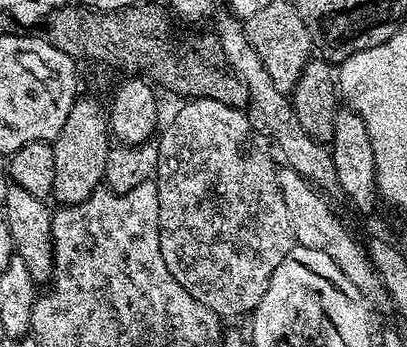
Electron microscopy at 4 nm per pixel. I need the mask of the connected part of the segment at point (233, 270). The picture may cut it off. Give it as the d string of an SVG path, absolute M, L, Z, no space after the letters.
M196 98L190 100L190 104L183 105L174 114L173 121L166 128L164 125L160 129L159 139L156 141L159 150L159 162L155 177L159 194L159 250L163 254L163 262L167 262L167 270L171 270L175 282L179 282L179 286L183 286L183 290L187 290L187 294L191 294L191 298L195 298L200 304L207 306L207 310L211 310L216 316L222 318L228 318L228 316L248 317L259 306L263 294L267 294L267 286L271 274L275 274L275 266L279 266L279 262L283 262L283 258L287 258L287 254L295 246L291 218L287 214L287 202L283 202L283 190L279 190L279 182L277 181L279 164L265 133L257 129L252 119L242 109L223 106L223 102L211 102Z

